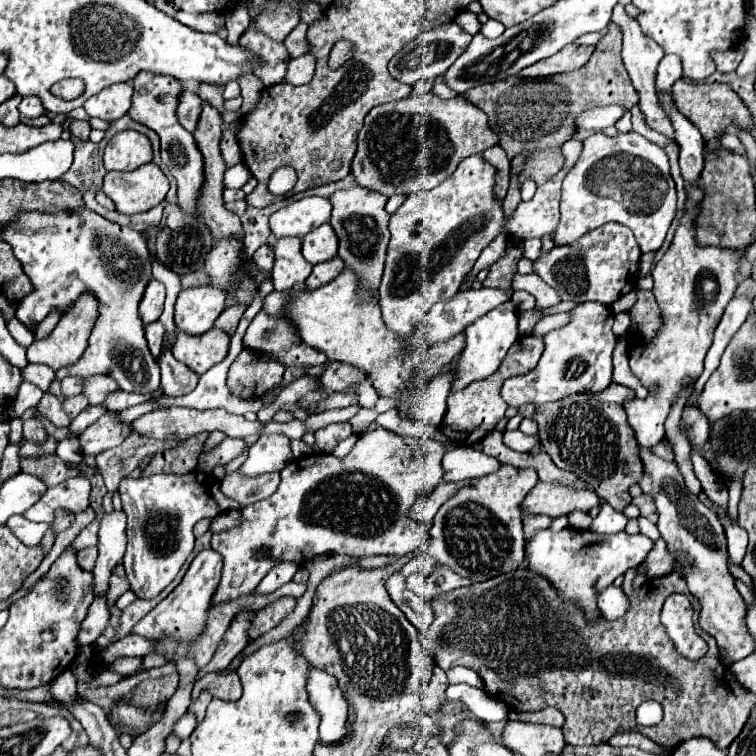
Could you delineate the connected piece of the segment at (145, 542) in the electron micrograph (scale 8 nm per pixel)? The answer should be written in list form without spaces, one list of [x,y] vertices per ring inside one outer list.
[[[189,472],[183,476],[155,474],[151,478],[125,476],[125,478],[121,478],[119,494],[123,500],[123,510],[127,514],[127,536],[129,536],[123,564],[125,564],[125,572],[127,572],[127,580],[131,584],[131,590],[139,598],[155,598],[177,576],[177,572],[185,564],[187,556],[193,552],[193,542],[195,542],[193,526],[195,526],[195,522],[199,522],[201,518],[215,518],[217,514],[221,514],[229,508],[239,508],[239,504],[235,500],[227,498],[219,490],[219,480],[213,474],[205,476],[205,472]]]

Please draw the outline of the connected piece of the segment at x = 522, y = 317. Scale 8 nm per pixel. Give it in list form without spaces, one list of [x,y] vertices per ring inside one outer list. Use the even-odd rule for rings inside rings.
[[[535,307],[533,310],[527,310],[519,315],[518,330],[522,336],[532,333],[534,326],[543,316],[541,310],[541,308]]]

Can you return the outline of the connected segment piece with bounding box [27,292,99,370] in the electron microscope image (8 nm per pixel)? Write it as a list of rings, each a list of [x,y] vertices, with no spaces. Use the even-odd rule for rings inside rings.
[[[83,292],[79,296],[79,300],[73,304],[73,308],[69,308],[69,312],[65,312],[61,316],[61,320],[57,322],[53,332],[47,338],[35,340],[27,348],[27,360],[29,362],[37,362],[37,364],[47,364],[53,370],[57,370],[61,366],[75,364],[75,360],[79,360],[83,356],[83,352],[87,350],[87,340],[89,340],[91,330],[93,330],[93,326],[97,322],[97,316],[99,316],[97,312],[99,312],[99,302],[93,296],[93,292]]]

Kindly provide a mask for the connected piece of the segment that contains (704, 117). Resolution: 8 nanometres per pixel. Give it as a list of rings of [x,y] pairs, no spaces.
[[[677,80],[677,84],[673,86],[673,100],[675,100],[679,112],[701,130],[705,142],[719,136],[721,132],[725,132],[727,124],[735,124],[745,130],[751,128],[749,110],[745,108],[743,100],[727,84],[695,84],[695,82]]]

